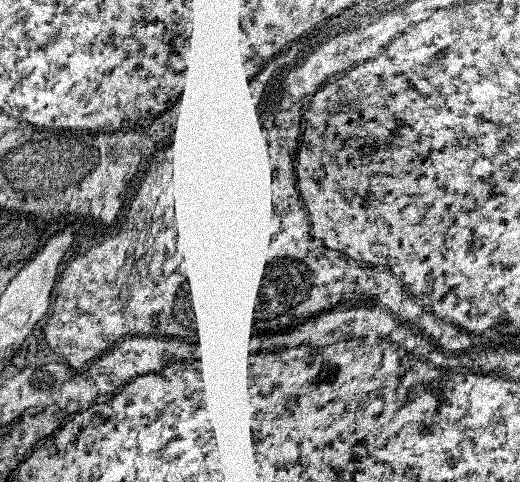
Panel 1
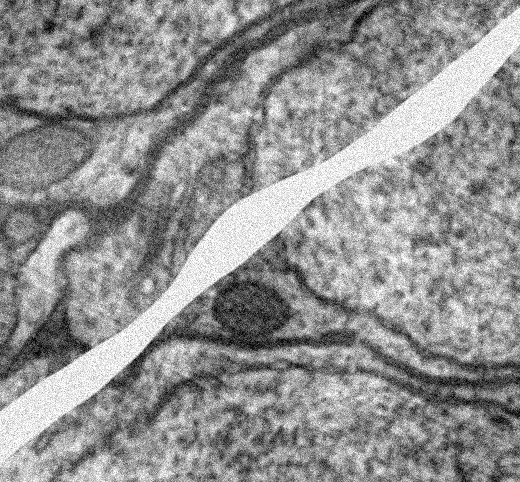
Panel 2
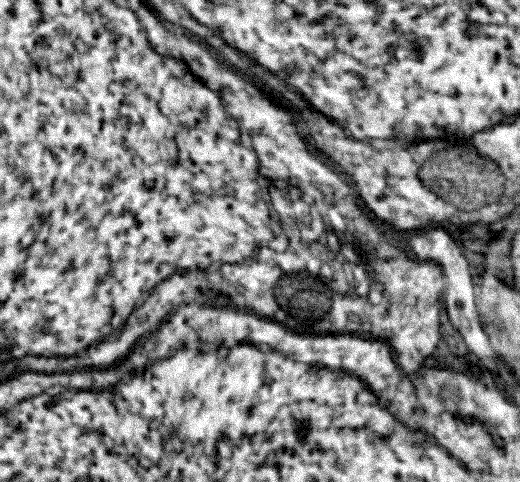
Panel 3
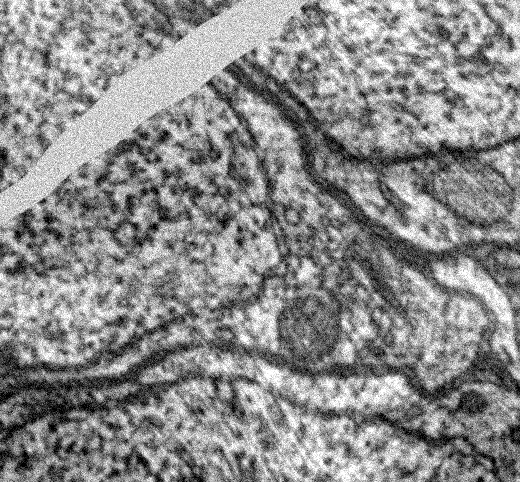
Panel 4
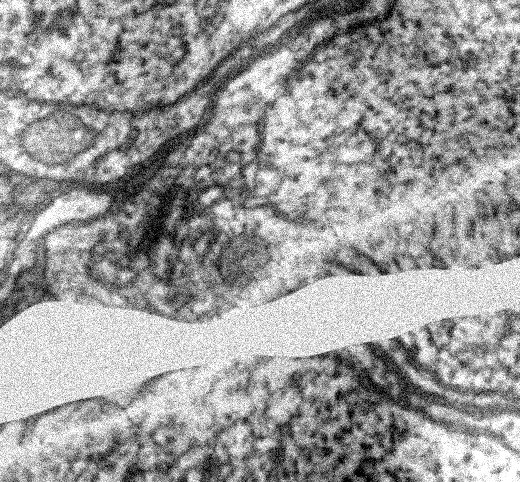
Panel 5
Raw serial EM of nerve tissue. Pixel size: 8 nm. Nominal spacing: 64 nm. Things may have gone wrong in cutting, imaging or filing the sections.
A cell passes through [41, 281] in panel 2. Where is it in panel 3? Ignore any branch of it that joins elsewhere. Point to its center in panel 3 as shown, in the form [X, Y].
[435, 245]

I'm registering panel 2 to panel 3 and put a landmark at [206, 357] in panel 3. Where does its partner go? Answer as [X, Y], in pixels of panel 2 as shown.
[336, 377]

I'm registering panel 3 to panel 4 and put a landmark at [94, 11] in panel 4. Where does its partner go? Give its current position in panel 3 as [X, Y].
[115, 31]

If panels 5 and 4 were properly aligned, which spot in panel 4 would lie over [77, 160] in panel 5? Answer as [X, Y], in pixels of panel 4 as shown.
[457, 217]

